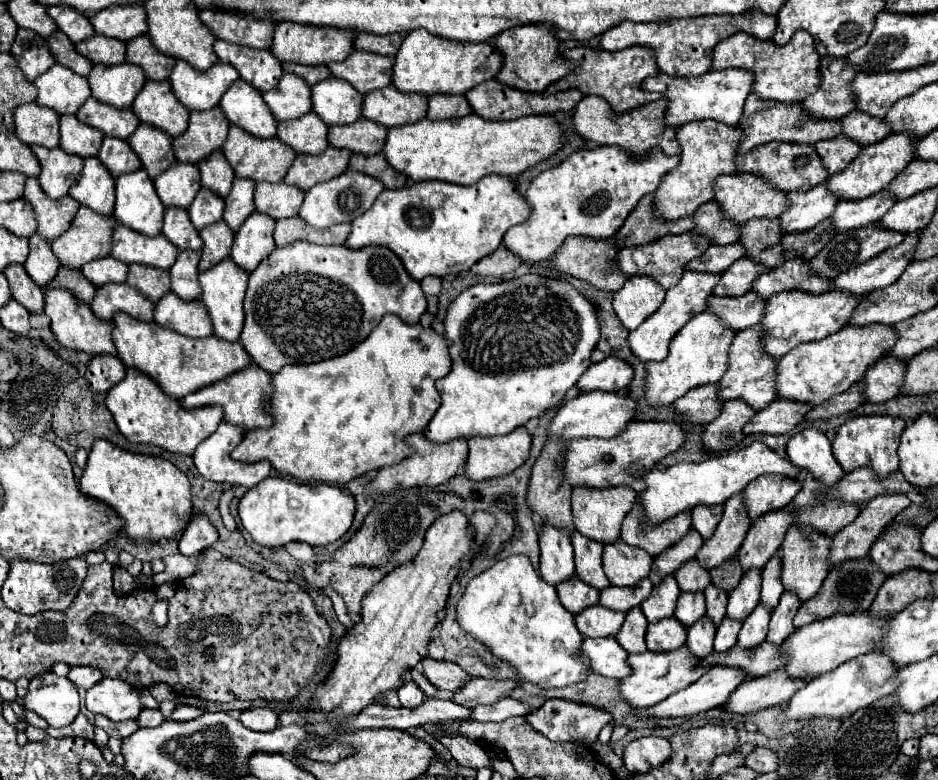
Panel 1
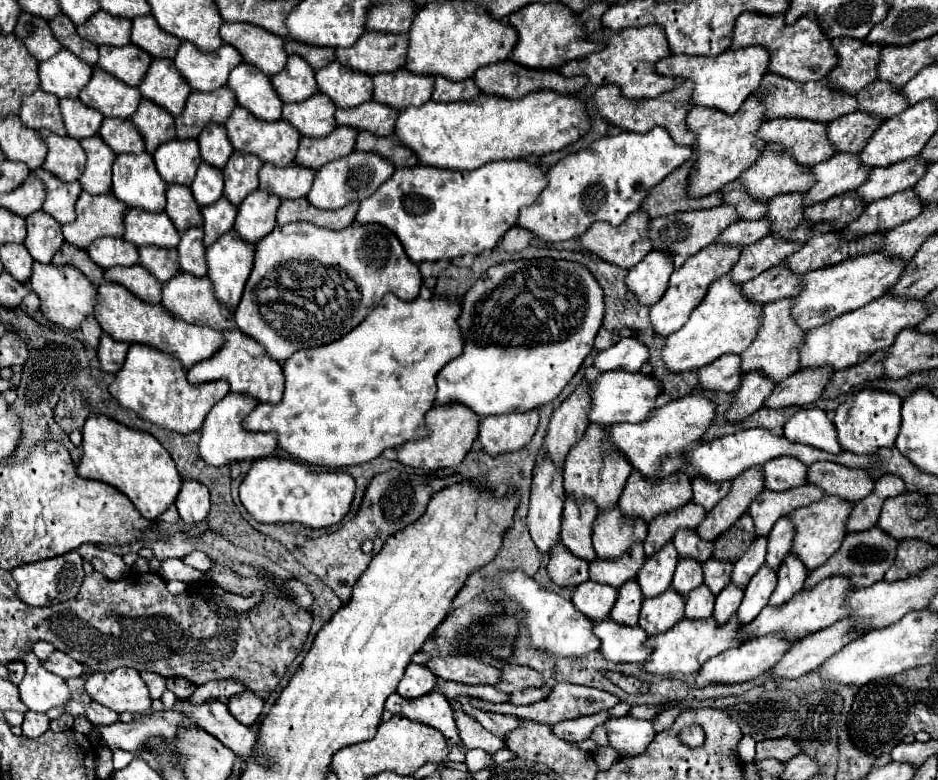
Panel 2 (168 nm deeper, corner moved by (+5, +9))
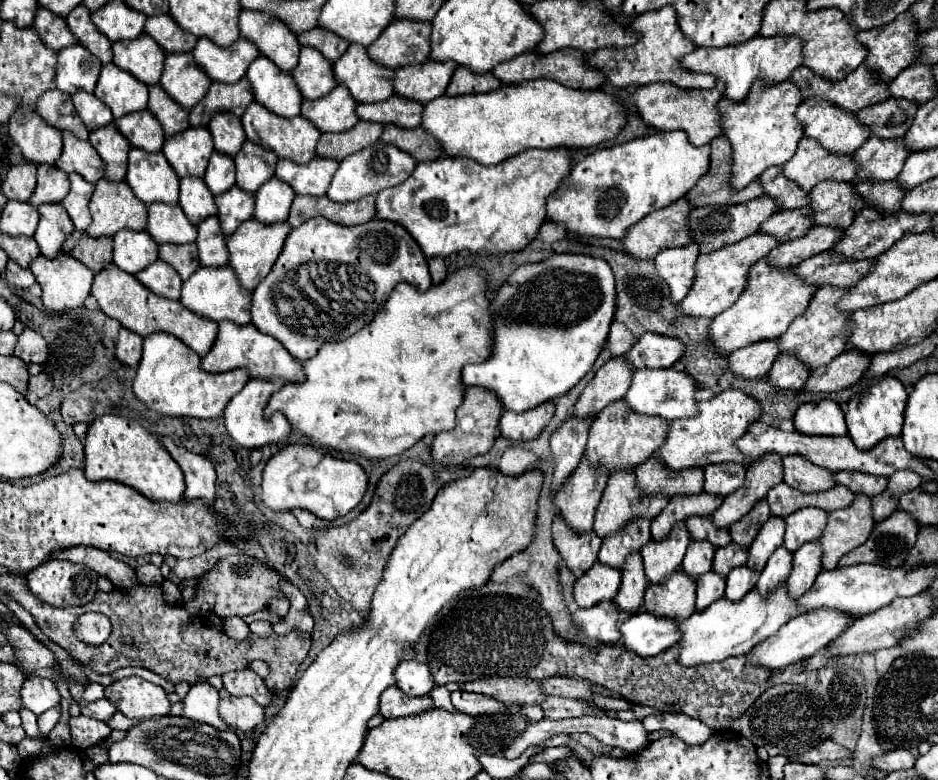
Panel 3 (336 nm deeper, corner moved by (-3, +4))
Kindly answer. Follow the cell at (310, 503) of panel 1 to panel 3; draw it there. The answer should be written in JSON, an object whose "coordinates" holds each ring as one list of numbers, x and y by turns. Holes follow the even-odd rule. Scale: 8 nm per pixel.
{"coordinates":[[287,444,265,466,261,482,261,500,275,512,309,510,321,520,335,520,351,512,367,490,367,474,357,462,337,460,315,446]]}

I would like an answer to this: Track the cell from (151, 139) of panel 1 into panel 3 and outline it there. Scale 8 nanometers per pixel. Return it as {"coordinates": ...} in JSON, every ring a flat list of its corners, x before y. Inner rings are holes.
{"coordinates":[[159,84,149,86,149,112,161,122,167,138,189,128,189,124,187,124,189,112,185,108,179,108,179,104,175,104,163,92,163,88,159,88]]}

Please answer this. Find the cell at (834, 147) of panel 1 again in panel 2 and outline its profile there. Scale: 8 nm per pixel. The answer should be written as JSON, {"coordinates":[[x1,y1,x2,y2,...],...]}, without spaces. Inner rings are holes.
{"coordinates":[[855,111,843,119,831,121,827,135,835,145,835,151,857,153,867,145,867,139,871,139,881,123,883,119,875,119,875,115,863,115,863,111]]}

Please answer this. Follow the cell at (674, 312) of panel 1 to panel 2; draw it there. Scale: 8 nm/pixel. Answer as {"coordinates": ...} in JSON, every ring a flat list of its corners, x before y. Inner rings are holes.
{"coordinates":[[713,243,711,247,705,247,703,251,699,251,699,255,693,255,691,259,687,259,687,263,683,267,675,269,663,299,657,301,655,305,651,305,651,323,655,327,655,333,667,337,673,331,681,329,687,323,691,311,703,301,703,295,707,293,707,287,715,279,723,277,725,273,729,273,733,269,733,265,739,261,741,251,743,251,743,247,725,245,725,243]]}

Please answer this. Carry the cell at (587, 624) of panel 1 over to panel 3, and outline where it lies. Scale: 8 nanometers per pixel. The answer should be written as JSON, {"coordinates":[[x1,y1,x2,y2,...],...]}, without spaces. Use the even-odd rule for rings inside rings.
{"coordinates":[[593,564,591,572,585,572,575,582,575,602,579,608,591,608,601,602,613,602,621,586,621,572,611,572,603,564]]}

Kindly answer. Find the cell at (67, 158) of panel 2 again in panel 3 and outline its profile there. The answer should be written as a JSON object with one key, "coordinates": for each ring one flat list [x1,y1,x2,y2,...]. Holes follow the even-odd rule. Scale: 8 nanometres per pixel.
{"coordinates":[[67,130,63,132,63,152,55,162,55,168,67,174,77,172,91,184,103,178,103,160,95,152,95,148,89,142,75,138]]}

